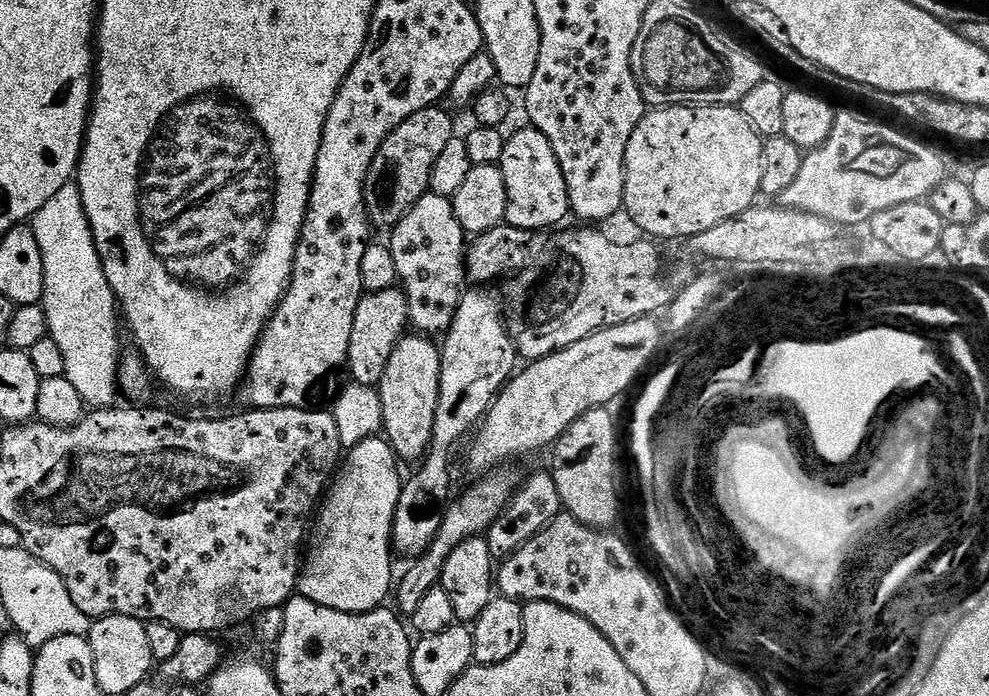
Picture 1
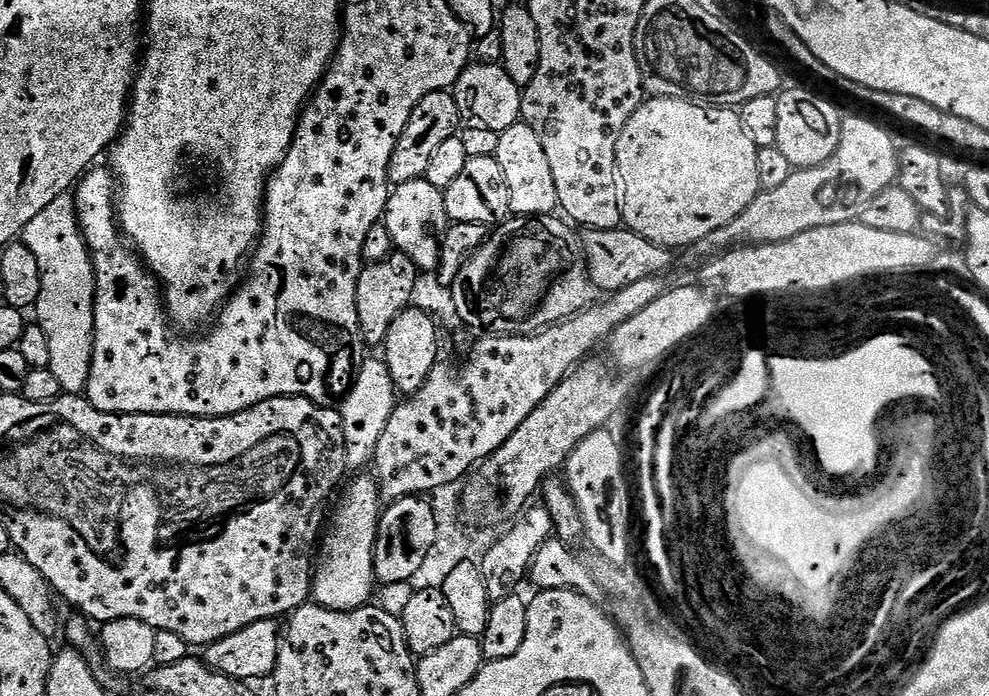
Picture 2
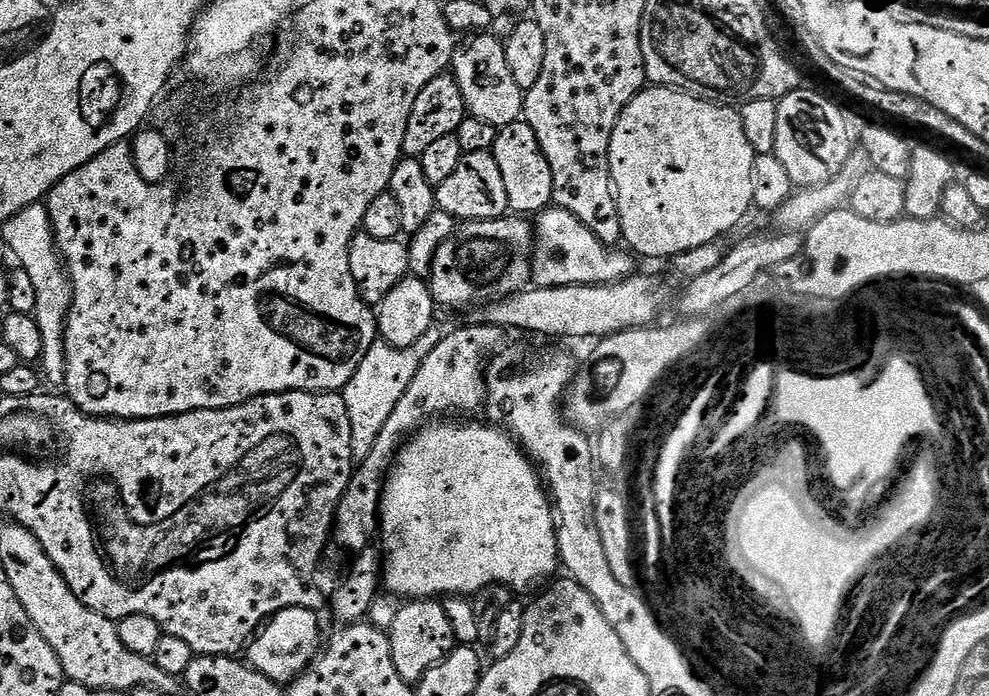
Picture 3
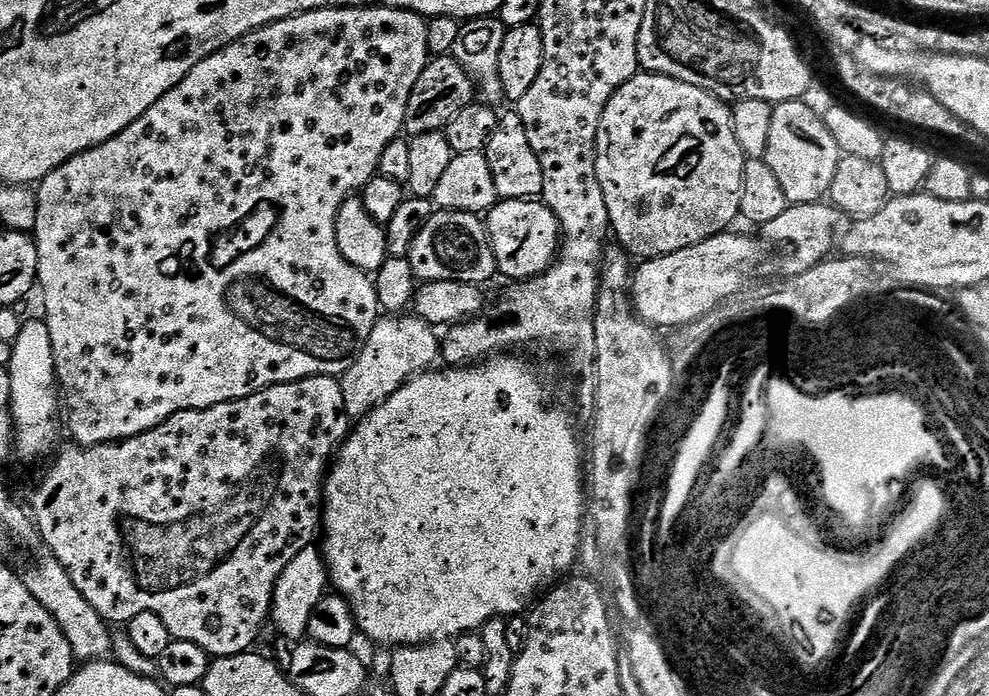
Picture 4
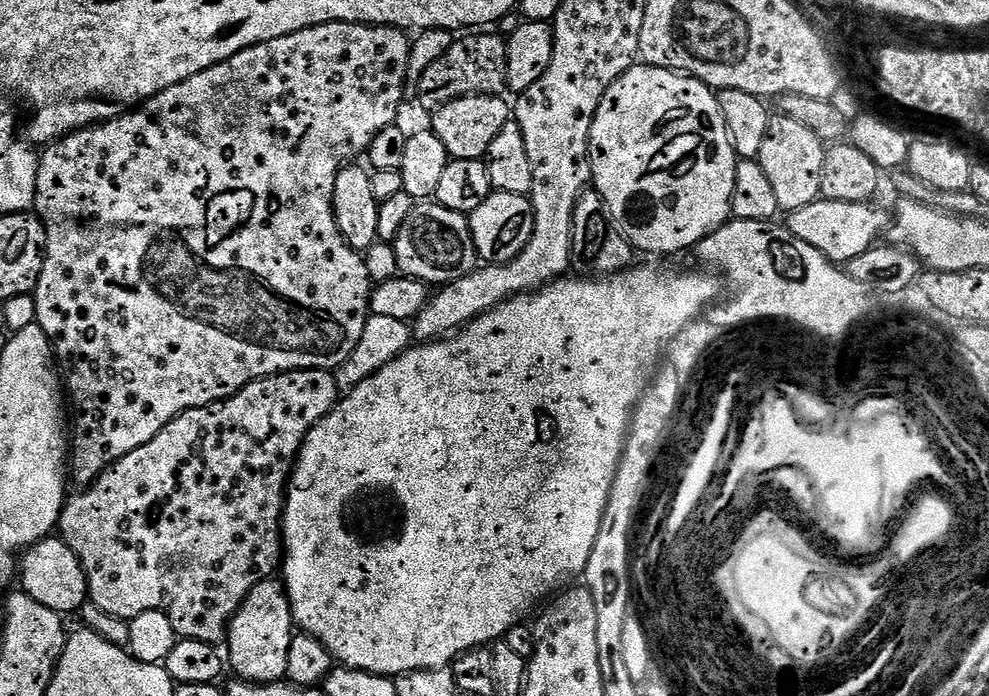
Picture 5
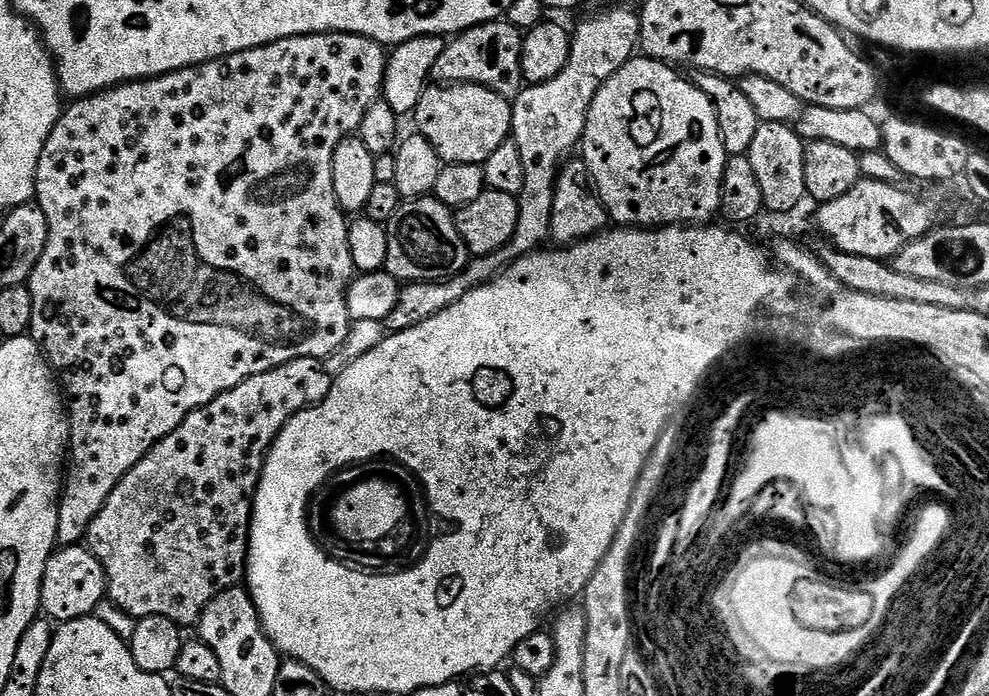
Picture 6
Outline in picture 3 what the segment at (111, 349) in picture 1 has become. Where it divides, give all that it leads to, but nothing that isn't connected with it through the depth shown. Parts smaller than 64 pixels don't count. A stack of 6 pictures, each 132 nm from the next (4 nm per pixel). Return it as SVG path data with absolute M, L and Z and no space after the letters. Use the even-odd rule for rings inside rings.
M47 203L31 204L26 206L26 210L14 214L14 218L10 218L2 226L2 235L6 238L6 246L10 246L13 261L24 267L24 272L28 275L26 284L32 288L36 299L34 315L42 334L42 354L38 364L42 369L43 379L56 386L63 385L66 374L64 323L68 321L72 284L64 270L64 261L56 251L56 236L52 232Z

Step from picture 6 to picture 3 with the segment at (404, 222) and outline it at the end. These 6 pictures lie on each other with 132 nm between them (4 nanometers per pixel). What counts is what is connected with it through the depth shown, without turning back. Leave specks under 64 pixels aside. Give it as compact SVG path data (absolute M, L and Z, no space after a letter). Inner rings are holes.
M509 214L502 220L469 220L461 223L434 254L430 287L437 305L475 309L492 304L495 300L505 300L529 287L534 228L524 220L527 219Z

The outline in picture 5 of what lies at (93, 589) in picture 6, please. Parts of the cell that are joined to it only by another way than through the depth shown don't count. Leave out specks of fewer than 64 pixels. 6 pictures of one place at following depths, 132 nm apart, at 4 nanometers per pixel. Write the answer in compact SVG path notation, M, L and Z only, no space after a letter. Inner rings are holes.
M56 534L40 540L19 557L18 584L27 596L34 598L34 602L42 602L42 606L61 614L79 613L89 601L88 578L82 562L66 541Z

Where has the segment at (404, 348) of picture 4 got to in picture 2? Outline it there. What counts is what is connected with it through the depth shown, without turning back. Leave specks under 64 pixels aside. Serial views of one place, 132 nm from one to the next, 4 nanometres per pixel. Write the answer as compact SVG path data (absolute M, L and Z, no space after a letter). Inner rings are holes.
M383 359L368 360L365 364L363 361L357 367L356 375L338 408L342 418L344 453L349 469L364 470L371 465L372 455L378 446L378 438L382 438L382 430L386 430L386 422L397 403L398 393Z

